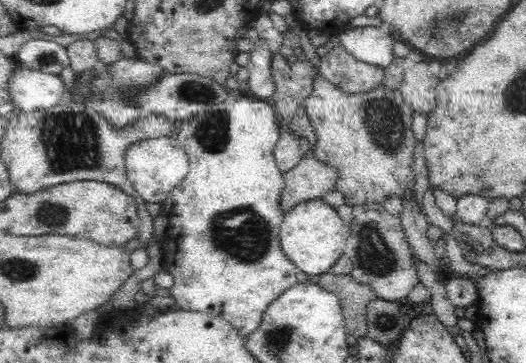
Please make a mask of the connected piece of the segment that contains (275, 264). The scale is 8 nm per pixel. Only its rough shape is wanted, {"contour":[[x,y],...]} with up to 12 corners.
{"contour":[[273,106],[175,130],[162,270],[247,336],[297,284],[281,250]]}

